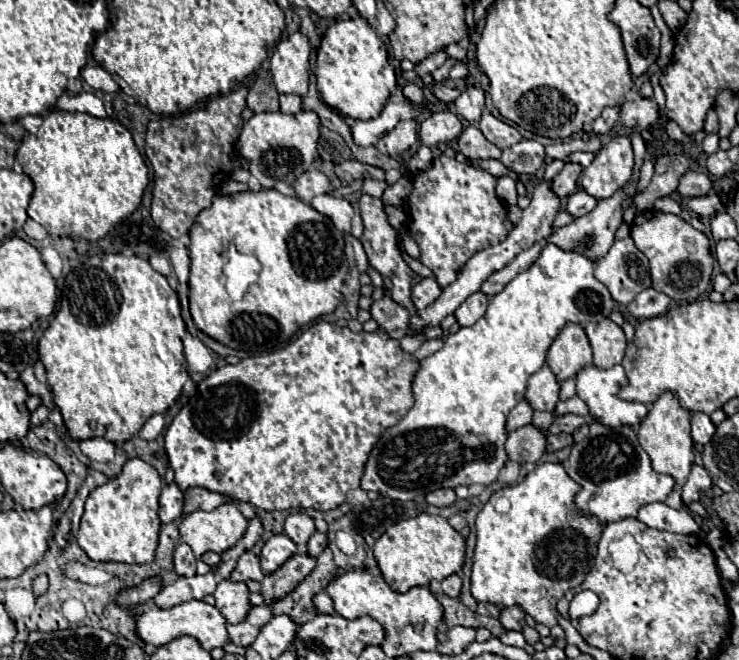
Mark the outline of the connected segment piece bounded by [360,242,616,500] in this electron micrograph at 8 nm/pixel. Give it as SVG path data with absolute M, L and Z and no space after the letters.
M548 242L528 270L520 272L500 294L490 298L484 318L480 318L474 326L460 328L456 334L450 334L440 352L420 360L420 370L416 370L412 382L414 406L398 424L390 426L372 448L364 466L360 488L366 492L380 492L382 496L390 496L394 500L414 500L416 496L424 496L426 492L444 486L488 486L496 482L498 472L508 462L504 450L508 436L506 414L524 398L526 380L542 368L546 352L558 332L568 322L580 326L586 322L600 322L616 308L608 288L594 278L594 266L596 260Z

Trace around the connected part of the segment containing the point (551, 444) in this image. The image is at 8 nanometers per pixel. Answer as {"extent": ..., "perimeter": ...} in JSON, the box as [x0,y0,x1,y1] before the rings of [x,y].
{"extent":[548,434,572,452],"perimeter":[[[556,434],[556,436],[548,436],[548,452],[556,452],[562,450],[566,446],[572,444],[572,434]]]}

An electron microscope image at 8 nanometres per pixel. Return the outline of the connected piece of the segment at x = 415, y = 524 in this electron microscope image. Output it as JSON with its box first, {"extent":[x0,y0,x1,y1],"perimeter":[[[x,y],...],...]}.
{"extent":[374,514,464,592],"perimeter":[[[420,514],[416,518],[402,520],[394,526],[390,526],[376,542],[374,546],[374,558],[378,562],[378,568],[386,580],[386,584],[394,592],[408,592],[414,586],[428,586],[430,580],[444,580],[450,574],[458,574],[464,564],[464,538],[448,524],[446,518],[442,516],[432,516],[432,514]]]}

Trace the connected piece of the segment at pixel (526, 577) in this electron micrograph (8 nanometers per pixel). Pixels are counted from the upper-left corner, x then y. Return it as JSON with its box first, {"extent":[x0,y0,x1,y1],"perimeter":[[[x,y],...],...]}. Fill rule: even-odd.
{"extent":[472,464,604,626],"perimeter":[[[538,464],[528,476],[514,484],[496,490],[484,504],[476,518],[478,542],[472,558],[472,596],[482,602],[492,602],[496,606],[522,606],[536,622],[544,626],[558,624],[558,600],[566,590],[584,582],[586,574],[594,566],[596,548],[604,530],[604,524],[596,516],[586,516],[576,508],[574,496],[580,484],[574,482],[562,464]]]}

